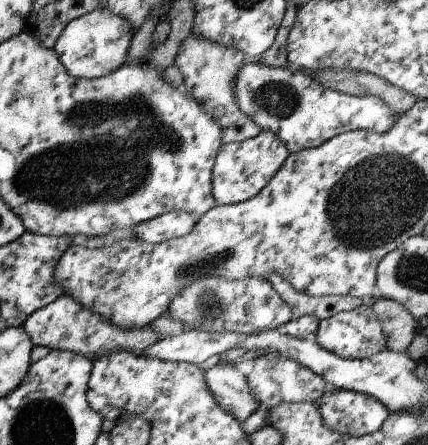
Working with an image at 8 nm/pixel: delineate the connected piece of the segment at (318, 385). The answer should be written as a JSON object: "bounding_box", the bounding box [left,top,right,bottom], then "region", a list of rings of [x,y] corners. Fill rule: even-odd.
{"bounding_box":[247,352,328,409],"region":[[[272,352],[260,357],[253,357],[255,367],[247,376],[252,394],[257,397],[261,405],[267,409],[280,403],[317,402],[328,388],[326,381],[319,375],[299,365],[295,360],[288,358],[285,353]]]}

